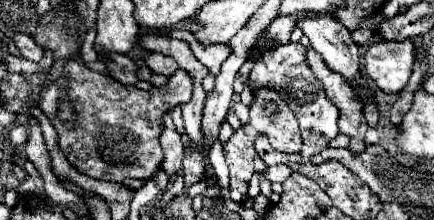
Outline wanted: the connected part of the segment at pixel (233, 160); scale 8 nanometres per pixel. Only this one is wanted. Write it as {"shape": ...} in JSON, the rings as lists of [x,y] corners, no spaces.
{"shape":[[[260,87],[254,93],[248,123],[234,131],[234,135],[224,143],[224,157],[230,167],[230,197],[234,203],[242,203],[248,197],[248,183],[250,177],[256,173],[254,169],[254,159],[258,157],[258,153],[254,151],[256,137],[260,137],[264,129],[270,129],[274,123],[282,121],[282,117],[276,121],[260,121],[260,107],[268,97],[280,97],[280,93],[270,87]]]}

